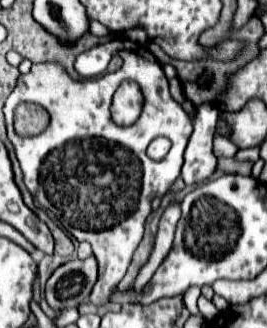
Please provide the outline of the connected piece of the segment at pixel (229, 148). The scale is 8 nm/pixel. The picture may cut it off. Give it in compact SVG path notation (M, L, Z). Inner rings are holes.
M215 137L213 147L215 147L215 155L227 155L227 157L231 157L231 155L235 155L239 151L237 145L231 145L231 141L227 141L223 137Z

